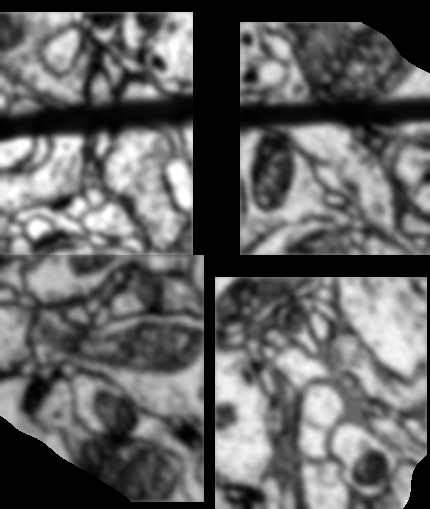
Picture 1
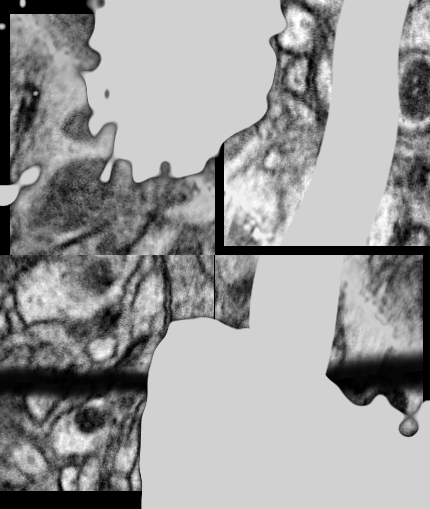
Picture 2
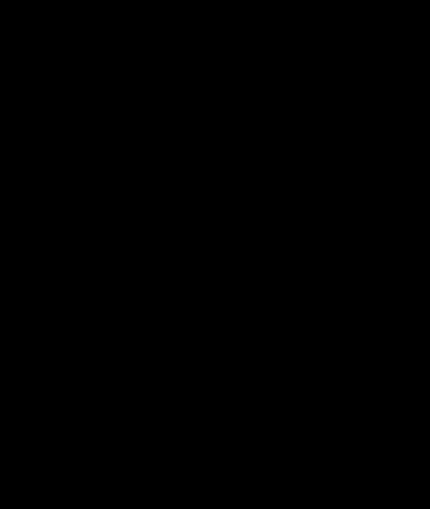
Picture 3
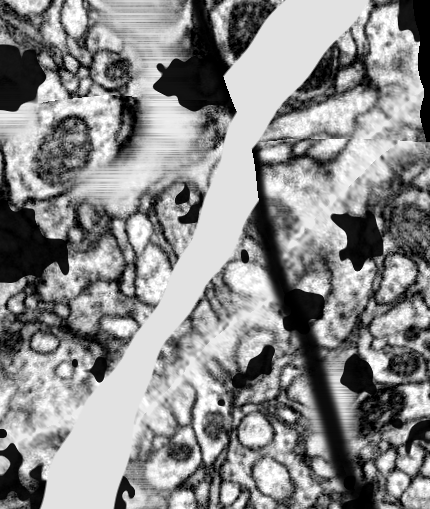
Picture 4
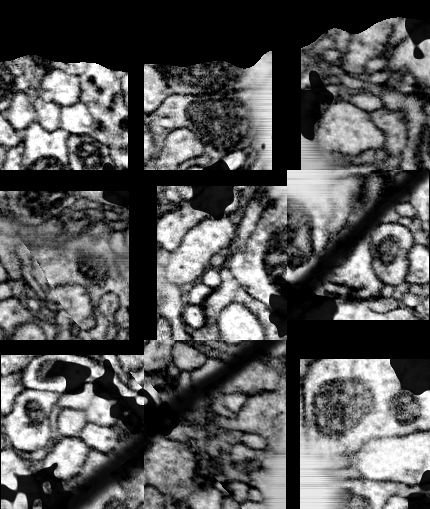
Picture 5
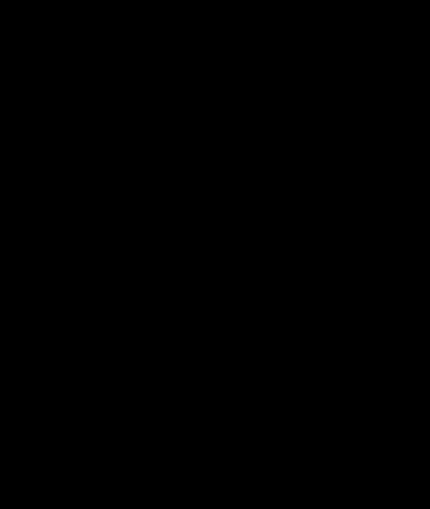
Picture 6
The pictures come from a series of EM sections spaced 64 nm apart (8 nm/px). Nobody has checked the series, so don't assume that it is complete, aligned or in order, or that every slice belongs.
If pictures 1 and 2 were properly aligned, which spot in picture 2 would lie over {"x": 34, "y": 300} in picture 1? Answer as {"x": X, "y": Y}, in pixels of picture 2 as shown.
{"x": 11, "y": 295}

